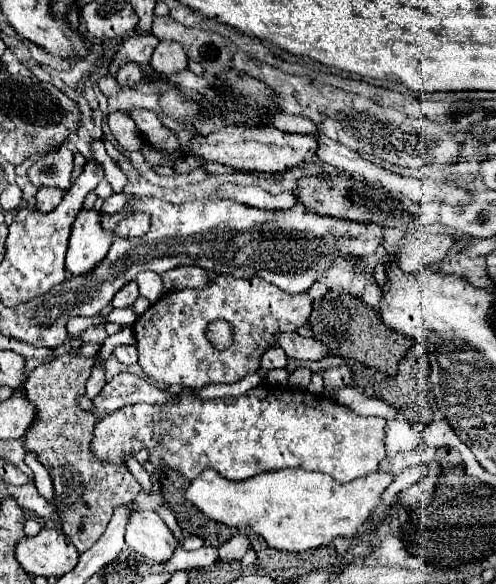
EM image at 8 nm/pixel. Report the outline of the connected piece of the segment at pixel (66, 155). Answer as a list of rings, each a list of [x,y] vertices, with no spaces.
[[[63,145],[47,155],[43,155],[29,171],[29,181],[37,187],[61,187],[67,191],[71,187],[71,171],[73,171],[73,153]]]

